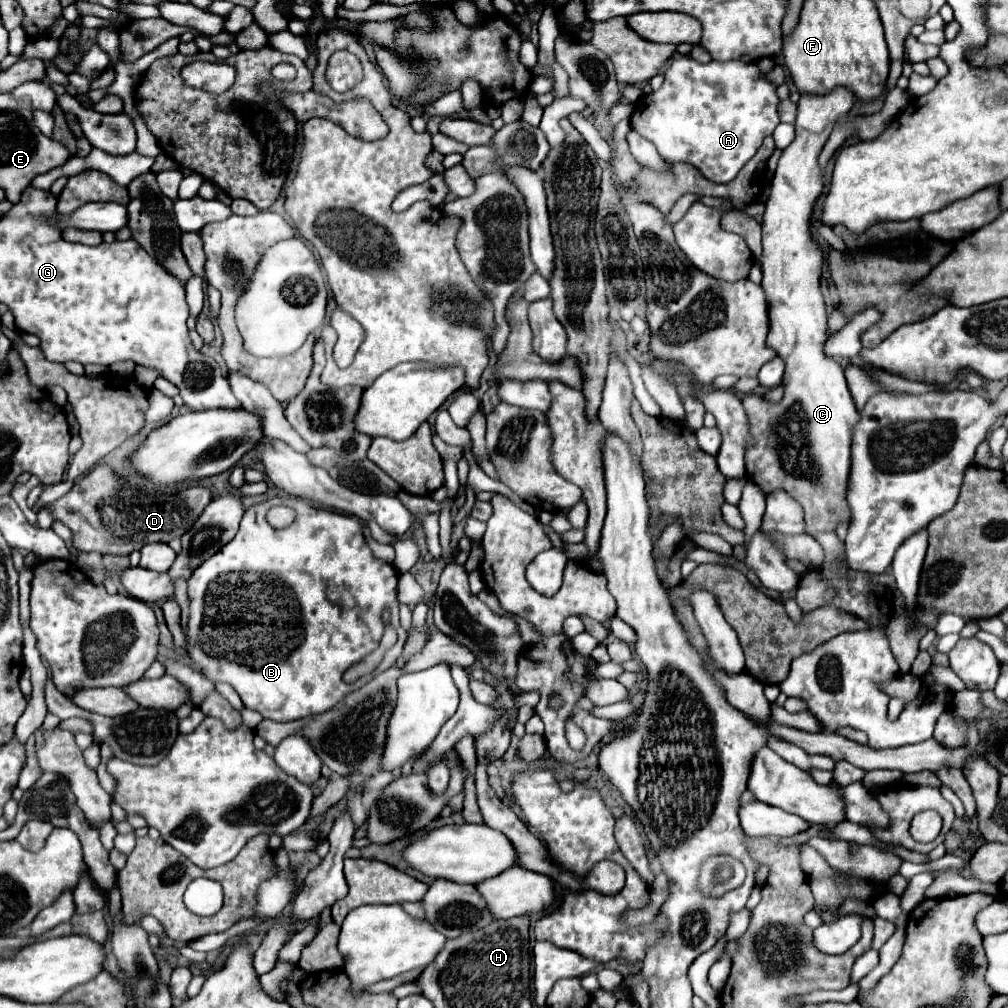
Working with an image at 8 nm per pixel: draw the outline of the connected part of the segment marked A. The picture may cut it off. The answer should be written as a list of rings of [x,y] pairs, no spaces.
[[[680,56],[664,72],[660,90],[636,102],[630,126],[654,142],[668,164],[688,162],[708,180],[726,184],[738,176],[762,140],[780,124],[778,102],[776,84],[754,62],[712,60],[700,64],[690,56]]]

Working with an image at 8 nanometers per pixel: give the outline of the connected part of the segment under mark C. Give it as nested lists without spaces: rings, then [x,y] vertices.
[[[834,88],[824,96],[802,94],[798,100],[798,118],[796,118],[796,138],[782,152],[778,160],[778,168],[772,180],[772,196],[766,202],[764,222],[762,222],[762,244],[764,252],[758,260],[764,278],[762,286],[766,290],[766,298],[770,304],[770,334],[768,346],[778,352],[778,356],[786,362],[788,382],[784,386],[784,396],[780,402],[766,402],[762,394],[746,394],[742,404],[750,418],[750,434],[754,436],[754,446],[746,450],[746,474],[752,482],[756,482],[766,494],[776,488],[784,488],[790,492],[804,508],[806,534],[816,532],[836,532],[838,524],[850,522],[850,506],[846,502],[846,486],[850,474],[850,444],[852,444],[852,428],[858,424],[860,414],[854,408],[854,400],[848,392],[846,378],[842,366],[828,358],[822,352],[826,336],[826,306],[820,292],[820,276],[824,262],[824,246],[814,240],[810,232],[812,212],[818,196],[824,190],[822,170],[818,164],[818,154],[828,140],[828,124],[830,130],[834,124],[850,112],[854,106],[854,94],[848,88]]]

